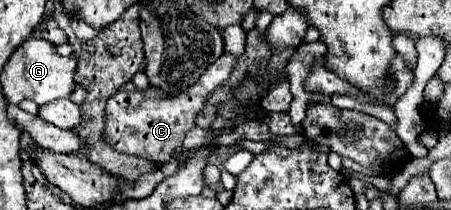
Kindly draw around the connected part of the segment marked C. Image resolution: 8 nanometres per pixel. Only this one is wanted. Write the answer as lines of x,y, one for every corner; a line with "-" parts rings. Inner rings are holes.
223,53
213,65
207,67
207,71
189,89
177,95
167,95
153,87
145,91
133,91
133,93
117,91
107,103
107,121
105,121
107,143
119,153
137,155
157,165
167,163
183,145
187,131
197,127
195,119
205,109
211,93
223,87
223,83
231,77
237,59
239,59
237,55

